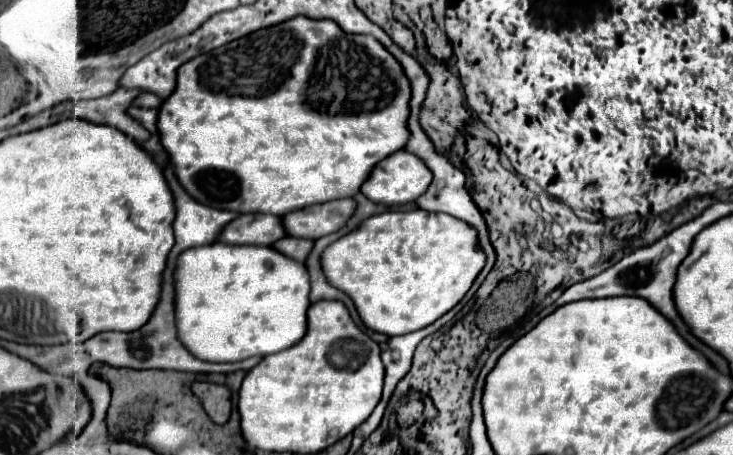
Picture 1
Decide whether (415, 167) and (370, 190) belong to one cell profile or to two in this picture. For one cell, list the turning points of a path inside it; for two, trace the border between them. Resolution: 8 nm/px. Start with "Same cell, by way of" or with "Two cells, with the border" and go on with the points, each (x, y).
Same cell, by way of (395, 184), (390, 192)

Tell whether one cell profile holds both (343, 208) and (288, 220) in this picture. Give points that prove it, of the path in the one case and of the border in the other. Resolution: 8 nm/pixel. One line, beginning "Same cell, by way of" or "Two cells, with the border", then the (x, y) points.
Same cell, by way of (317, 219)

